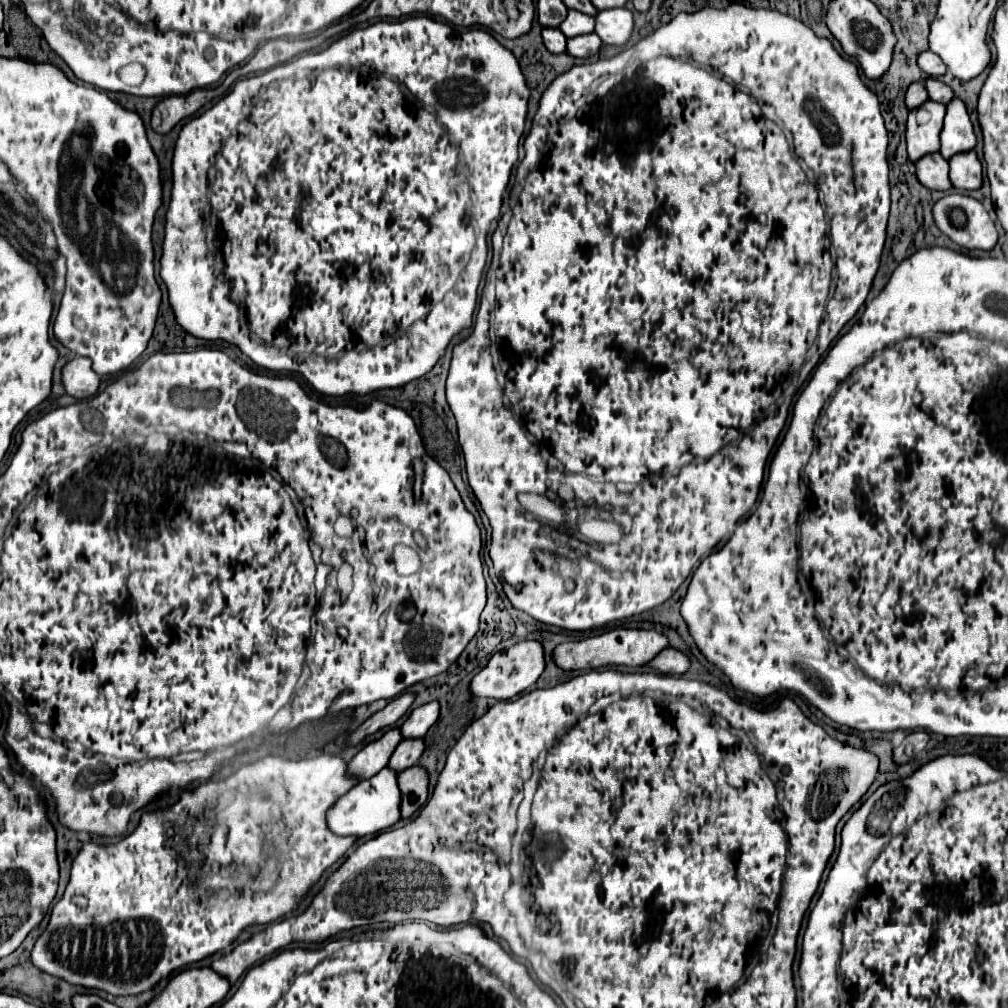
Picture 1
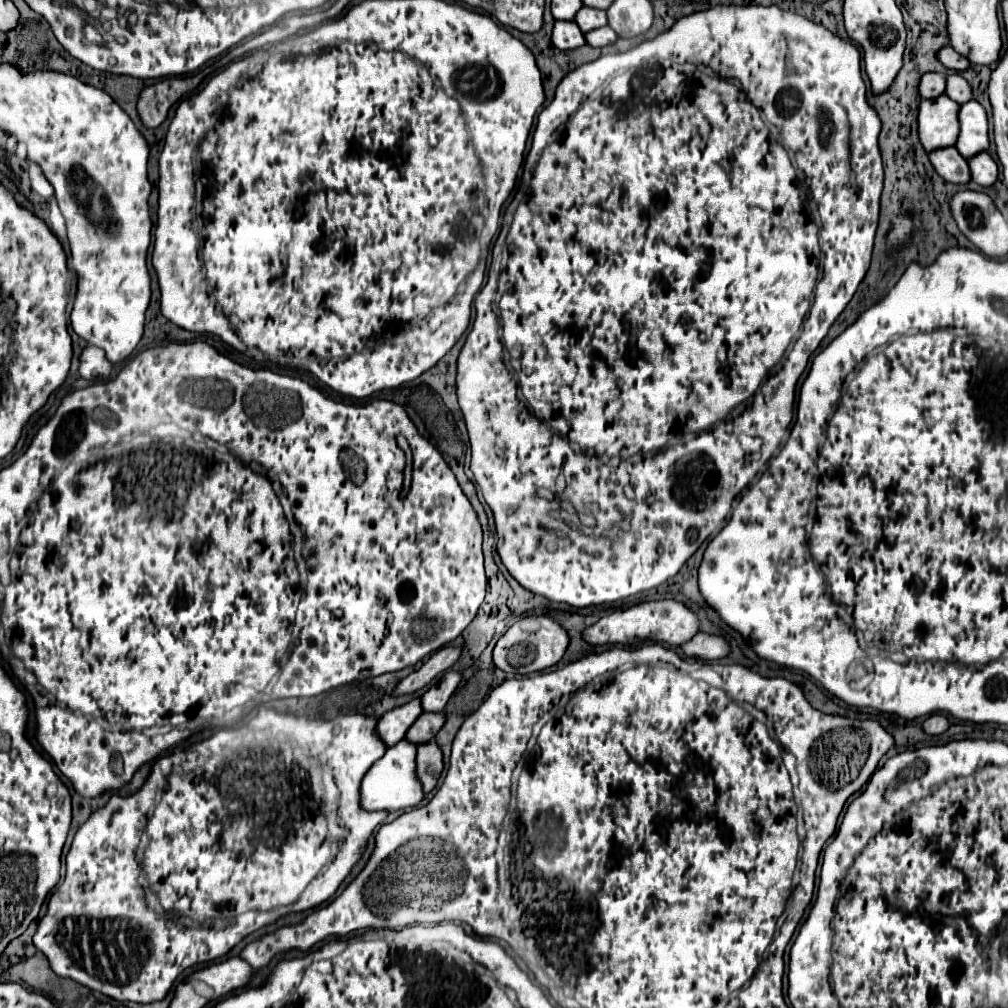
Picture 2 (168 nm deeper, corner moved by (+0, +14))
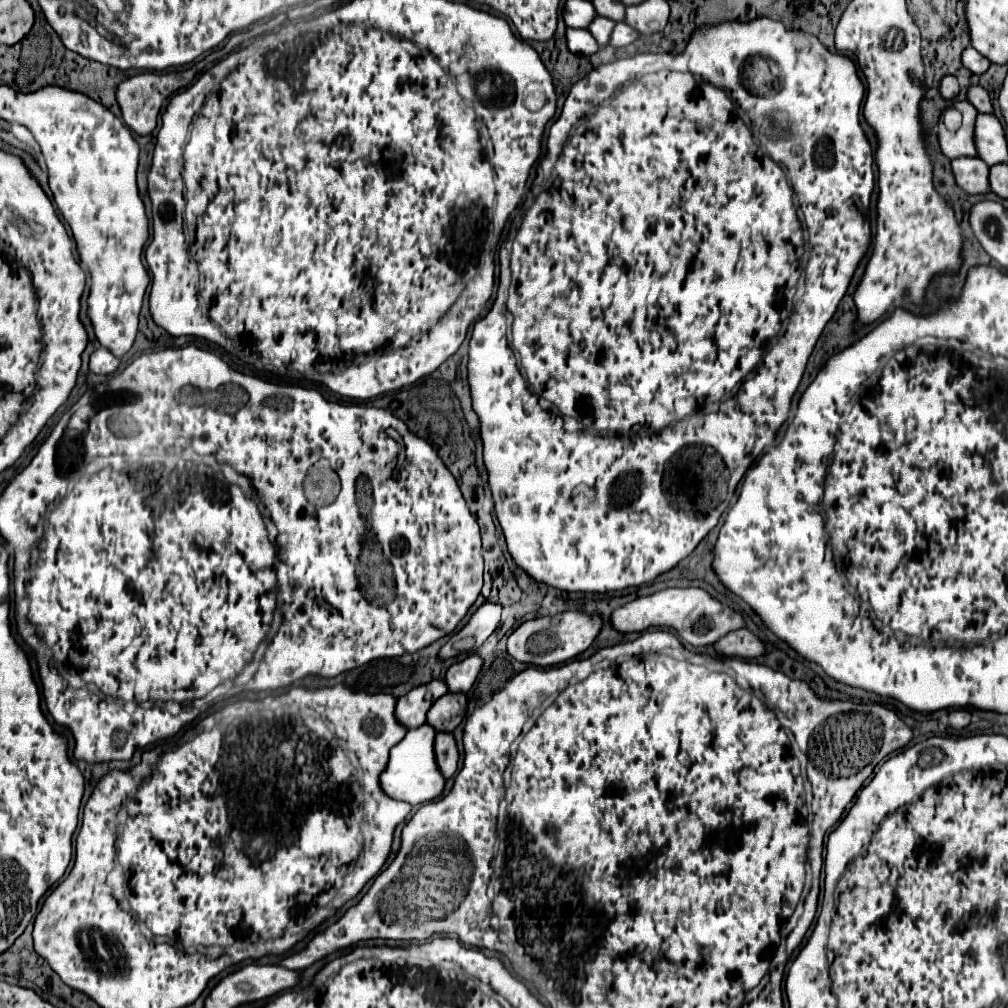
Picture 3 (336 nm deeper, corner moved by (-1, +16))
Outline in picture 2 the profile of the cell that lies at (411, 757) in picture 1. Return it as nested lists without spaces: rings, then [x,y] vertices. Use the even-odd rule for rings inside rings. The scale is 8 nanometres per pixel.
[[[424,712],[408,730],[406,738],[412,738],[412,742],[416,744],[424,744],[434,740],[434,736],[438,734],[438,730],[444,726],[446,716],[444,712]]]

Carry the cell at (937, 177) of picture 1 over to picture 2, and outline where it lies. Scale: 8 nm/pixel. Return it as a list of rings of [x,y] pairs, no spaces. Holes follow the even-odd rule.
[[[956,148],[948,150],[936,150],[936,154],[930,154],[930,162],[936,168],[936,172],[952,184],[968,184],[970,178],[970,166],[968,160],[960,156]]]

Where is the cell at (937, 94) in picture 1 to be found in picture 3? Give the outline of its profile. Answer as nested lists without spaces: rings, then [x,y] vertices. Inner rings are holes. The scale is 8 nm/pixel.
[[[969,86],[967,88],[967,102],[971,102],[979,112],[993,112],[993,106],[991,106],[991,100],[989,100],[989,94],[985,88],[981,86]]]

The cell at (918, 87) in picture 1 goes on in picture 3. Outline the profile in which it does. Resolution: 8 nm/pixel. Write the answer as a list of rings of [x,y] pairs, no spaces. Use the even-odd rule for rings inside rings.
[[[943,76],[941,82],[939,82],[939,94],[945,98],[945,100],[953,100],[959,92],[959,84],[957,84],[957,78],[955,76]]]

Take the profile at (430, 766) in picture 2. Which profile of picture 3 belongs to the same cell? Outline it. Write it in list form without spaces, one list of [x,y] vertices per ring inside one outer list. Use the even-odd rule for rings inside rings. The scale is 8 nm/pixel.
[[[439,732],[435,736],[435,760],[437,760],[437,768],[445,778],[451,778],[457,770],[457,762],[459,762],[459,752],[457,752],[457,744],[453,734],[447,732]]]

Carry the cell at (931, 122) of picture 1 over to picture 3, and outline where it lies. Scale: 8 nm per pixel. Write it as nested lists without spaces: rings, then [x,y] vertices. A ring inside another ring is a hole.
[[[957,100],[953,102],[953,108],[957,108],[963,114],[963,124],[957,132],[947,132],[947,128],[939,120],[937,136],[939,136],[941,152],[951,160],[959,156],[977,156],[973,144],[973,126],[975,126],[977,110],[969,102],[957,102]]]

